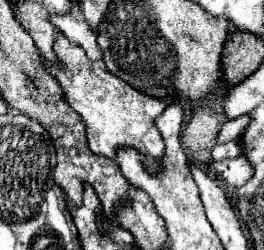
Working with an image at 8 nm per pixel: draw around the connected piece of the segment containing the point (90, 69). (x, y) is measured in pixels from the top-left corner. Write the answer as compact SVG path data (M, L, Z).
M58 35L54 51L64 67L54 67L52 63L46 63L46 69L58 79L66 103L84 119L88 147L96 155L108 159L116 159L118 149L134 149L144 157L144 167L152 175L156 175L162 169L164 141L154 125L154 119L168 107L170 101L136 91L126 81L112 75L106 69L104 61L90 61L86 53L64 35Z

